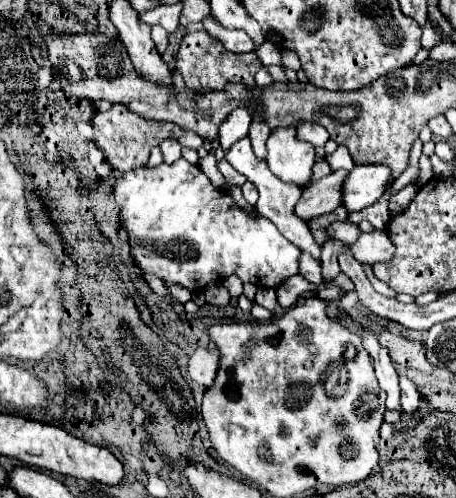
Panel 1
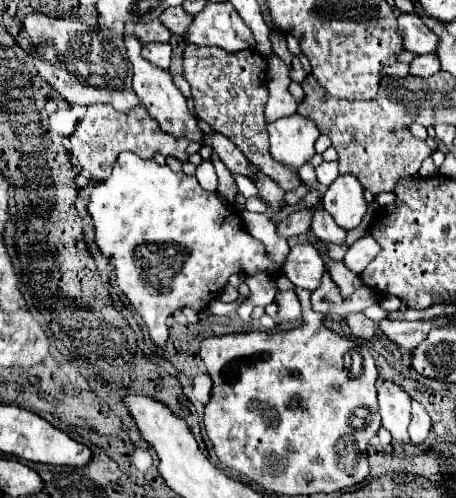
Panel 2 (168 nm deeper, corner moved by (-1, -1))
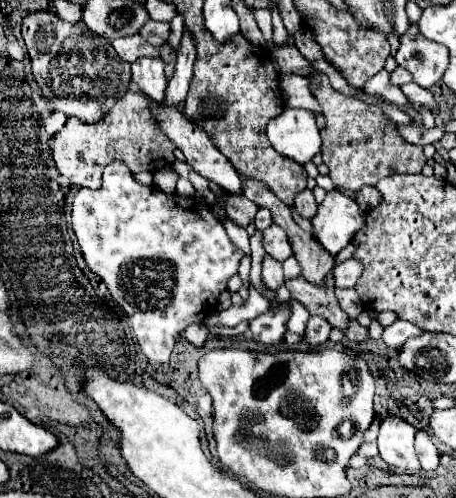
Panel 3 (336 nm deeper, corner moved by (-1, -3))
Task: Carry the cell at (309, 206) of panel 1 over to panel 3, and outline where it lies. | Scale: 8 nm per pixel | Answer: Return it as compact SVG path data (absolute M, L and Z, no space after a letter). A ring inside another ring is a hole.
M270 225L264 231L262 247L264 247L264 251L272 259L276 259L280 263L284 263L288 257L292 257L292 249L290 249L290 243L288 243L288 235L278 225Z

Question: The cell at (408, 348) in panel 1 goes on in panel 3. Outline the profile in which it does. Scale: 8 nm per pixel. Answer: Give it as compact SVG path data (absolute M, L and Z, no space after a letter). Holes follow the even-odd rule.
M332 273L326 279L326 287L316 287L308 281L304 281L302 277L296 279L286 279L284 281L286 289L290 291L292 299L302 303L310 315L320 315L324 317L332 327L346 327L348 325L348 317L346 313L340 309L334 289L332 289Z

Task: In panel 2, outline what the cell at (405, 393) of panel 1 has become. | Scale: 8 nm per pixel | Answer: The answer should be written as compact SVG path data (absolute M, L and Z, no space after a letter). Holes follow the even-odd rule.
M412 399L412 421L408 427L412 443L422 443L428 437L430 427L432 427L432 421L430 421L424 405L420 405L416 399Z

